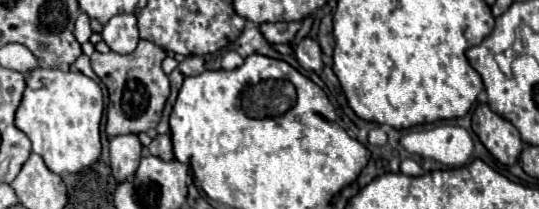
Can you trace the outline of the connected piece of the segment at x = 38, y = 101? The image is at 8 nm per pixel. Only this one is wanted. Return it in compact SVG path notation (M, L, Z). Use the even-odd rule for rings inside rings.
M38 67L26 75L26 91L16 111L16 127L30 137L32 151L42 155L50 171L66 175L78 173L100 159L102 113L104 99L96 81L82 73Z

